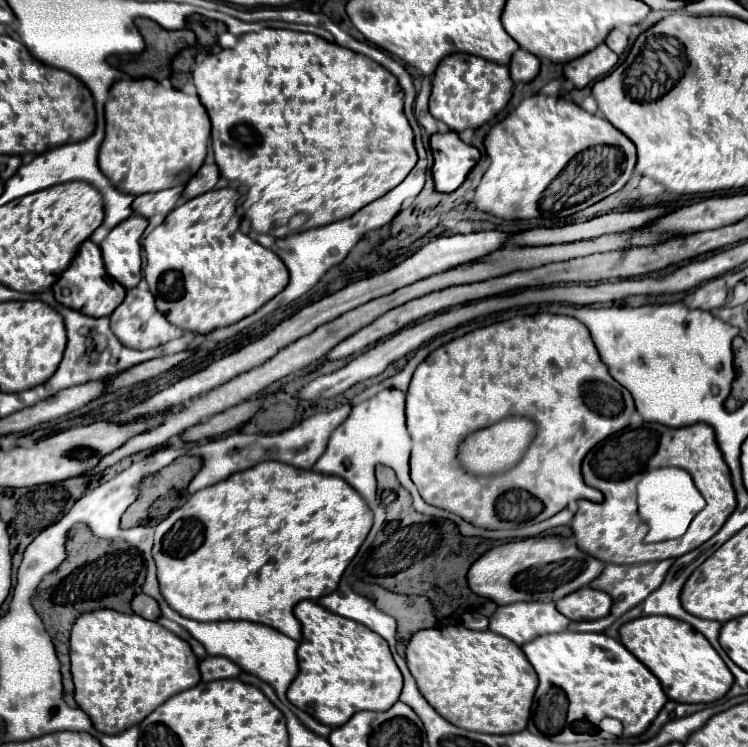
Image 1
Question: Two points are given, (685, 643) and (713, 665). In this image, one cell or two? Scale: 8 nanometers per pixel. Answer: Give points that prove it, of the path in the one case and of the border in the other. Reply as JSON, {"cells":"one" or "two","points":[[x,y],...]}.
{"cells":"one","points":[[710,666]]}

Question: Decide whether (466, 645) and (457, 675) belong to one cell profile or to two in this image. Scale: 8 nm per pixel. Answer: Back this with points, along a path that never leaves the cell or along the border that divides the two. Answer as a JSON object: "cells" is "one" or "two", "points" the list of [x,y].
{"cells":"one","points":[[471,670]]}

